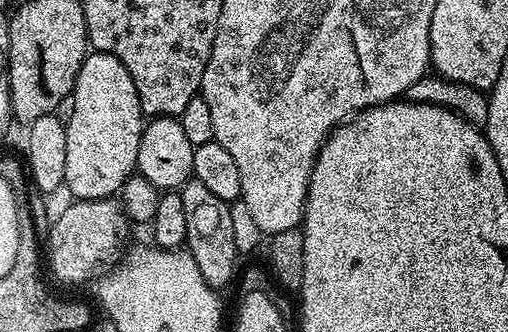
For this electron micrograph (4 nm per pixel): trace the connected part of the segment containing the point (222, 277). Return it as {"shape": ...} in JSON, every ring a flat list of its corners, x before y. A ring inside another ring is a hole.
{"shape":[[193,177,179,188,178,192,183,202,184,218,187,223,186,249,196,261,200,275,208,281,210,287,223,289,222,287,230,281,233,282,237,274,236,257,240,253,235,245,235,225,232,221,231,206,209,192]]}

